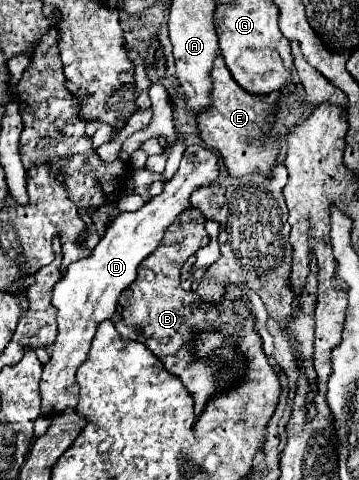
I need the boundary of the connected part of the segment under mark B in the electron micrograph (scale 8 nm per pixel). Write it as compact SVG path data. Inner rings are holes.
M185 209L177 221L171 223L171 229L167 229L163 241L159 243L159 249L155 253L151 253L141 269L139 275L135 279L135 283L125 289L121 293L119 305L123 307L123 319L117 327L123 327L123 331L119 333L123 339L135 339L139 343L143 343L145 347L149 347L153 351L153 355L165 365L165 369L175 375L177 379L181 379L181 383L191 391L193 399L195 399L195 413L199 417L199 413L203 411L203 405L207 405L207 401L211 401L211 397L215 397L215 381L211 381L211 369L199 369L199 365L203 365L203 361L199 361L199 357L195 357L195 353L191 353L191 333L199 333L199 329L223 329L223 337L231 337L235 341L235 337L239 337L239 321L241 317L237 317L237 313L233 313L231 301L223 301L217 305L207 305L199 299L199 295L195 291L185 291L181 287L181 267L185 263L185 259L189 259L191 255L195 255L197 249L209 245L211 237L205 231L205 217L199 209Z

